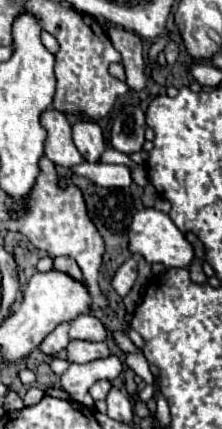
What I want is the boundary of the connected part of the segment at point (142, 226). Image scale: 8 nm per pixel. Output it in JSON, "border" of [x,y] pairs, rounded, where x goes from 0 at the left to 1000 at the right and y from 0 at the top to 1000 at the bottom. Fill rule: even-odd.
{"border":[[[649,485],[604,499],[577,531],[577,583],[613,597],[640,597],[667,615],[739,615],[748,625],[829,625],[856,615],[874,587],[838,564],[820,541],[784,527],[757,499],[712,494],[703,485]]]}

